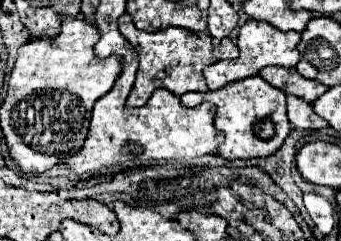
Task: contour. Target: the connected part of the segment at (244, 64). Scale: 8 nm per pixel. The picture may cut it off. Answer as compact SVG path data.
M249 20L241 26L239 30L239 36L237 36L237 46L241 50L241 56L235 58L235 60L221 60L217 64L211 64L207 66L207 70L203 72L205 76L205 82L209 86L209 90L219 90L231 82L237 82L237 80L243 80L243 78L249 78L249 76L255 76L259 74L261 68L265 66L285 66L285 68L291 68L299 62L299 50L297 50L297 44L301 42L301 34L299 32L281 32L277 30L275 26L271 26L269 22L263 22L263 20Z

